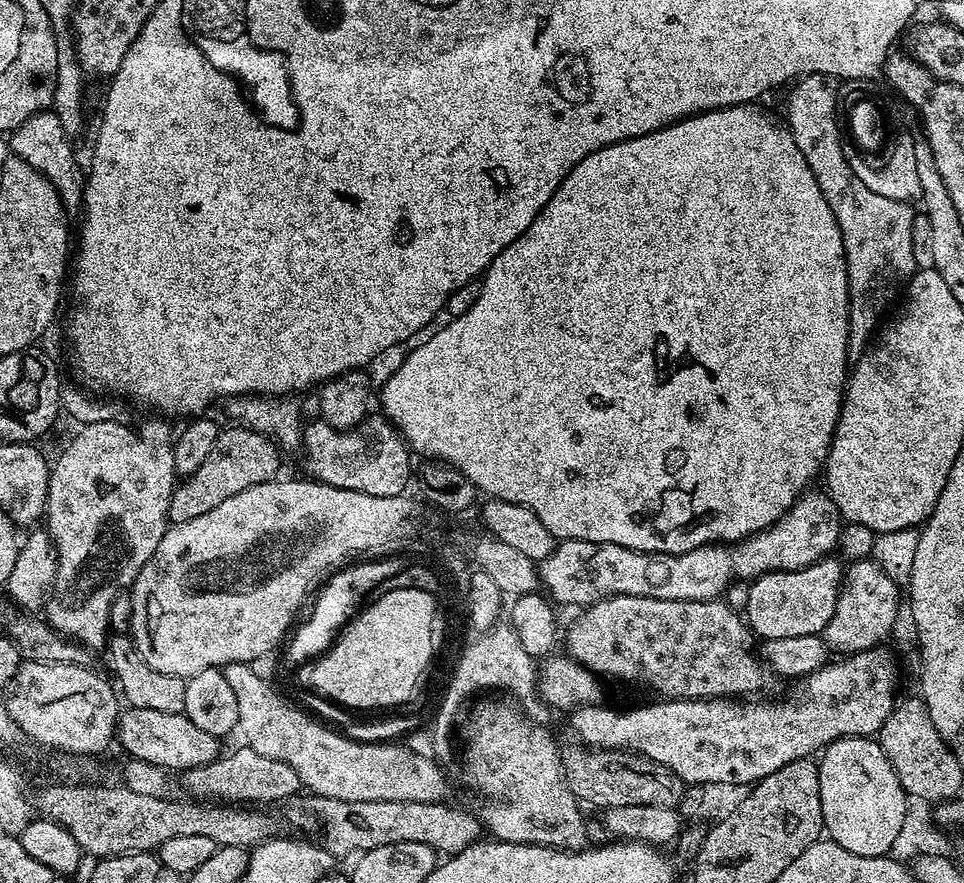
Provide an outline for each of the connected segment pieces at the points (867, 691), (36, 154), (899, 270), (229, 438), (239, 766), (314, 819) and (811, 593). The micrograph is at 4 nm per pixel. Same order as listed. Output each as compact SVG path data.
M877 646L868 648L864 652L853 652L845 655L835 664L829 662L822 665L818 670L814 670L809 676L799 677L795 681L796 684L781 700L760 700L755 704L752 698L717 698L714 700L666 700L659 699L658 704L644 704L641 708L628 708L625 712L619 712L616 708L604 708L603 703L586 704L571 713L572 716L572 732L577 741L581 745L590 748L607 748L609 750L619 750L621 752L635 752L638 756L645 756L654 762L658 762L662 766L666 766L671 770L678 780L683 780L685 785L699 784L701 786L709 786L708 784L745 784L751 786L757 784L762 778L766 778L770 774L774 774L774 770L782 770L782 766L786 766L795 760L807 760L815 757L830 742L834 742L843 736L871 736L875 737L880 731L880 727L886 722L886 718L892 713L893 708L898 703L898 695L896 696L896 660L887 652L887 647Z
M45 110L26 118L26 122L22 122L22 126L7 137L7 141L11 155L22 158L22 162L30 162L30 166L34 166L34 170L42 173L52 183L54 190L58 190L69 217L79 217L84 207L86 172L83 167L80 169L76 161L76 152L72 149L74 140L67 136L55 113Z
M801 76L791 88L786 127L792 133L794 146L802 150L802 158L806 158L806 166L810 166L810 174L814 174L818 182L822 198L826 198L830 210L834 210L838 230L842 230L848 271L848 354L858 358L873 339L881 323L880 315L887 310L888 303L901 295L908 279L917 271L916 244L912 241L914 208L911 203L874 194L848 165L849 153L844 150L845 141L838 123L838 81L835 76Z
M239 426L225 427L218 434L218 442L210 446L210 454L194 474L183 477L172 489L168 519L172 524L190 522L190 518L198 518L214 510L226 498L234 498L234 494L242 494L242 490L250 490L250 486L258 486L267 480L277 479L280 468L281 449L275 440L263 436L249 428Z
M239 746L229 756L217 755L214 762L194 766L183 773L184 784L192 792L201 792L201 797L211 798L216 802L227 802L232 806L268 806L279 800L288 802L301 791L302 785L298 774L294 774L286 762L278 762L278 758L266 758L266 754L258 754L258 750L247 746Z
M300 794L287 805L288 812L308 828L312 823L320 824L323 848L333 858L369 852L378 846L390 846L394 842L422 842L437 854L455 854L477 843L482 836L482 821L475 811L455 808L449 802L406 802L405 800L375 800L374 802L346 802L338 798L326 798L311 794Z
M829 554L800 570L767 572L749 583L749 604L746 623L761 641L774 638L802 638L819 636L826 622L834 614L838 602L840 582L844 579L845 565Z

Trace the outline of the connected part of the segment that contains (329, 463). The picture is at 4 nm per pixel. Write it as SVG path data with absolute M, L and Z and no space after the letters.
M369 414L364 417L354 430L345 430L330 426L321 418L314 419L313 424L305 423L302 428L302 453L304 464L308 467L307 475L311 479L329 484L342 490L358 490L362 494L370 494L378 498L394 498L405 495L404 488L414 476L413 453L394 425L389 424L388 417L383 414Z

